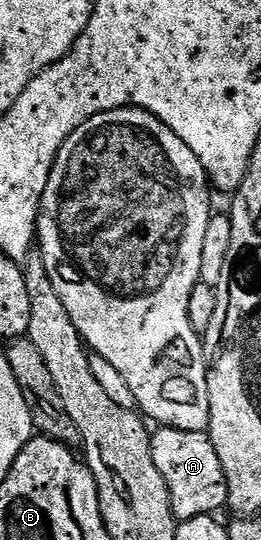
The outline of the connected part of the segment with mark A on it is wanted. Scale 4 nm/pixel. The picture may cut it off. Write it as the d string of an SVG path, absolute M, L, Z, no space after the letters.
M155 427L150 437L150 454L168 488L170 508L175 517L208 516L227 507L228 486L220 466L220 454L216 454L216 446L212 446L206 432Z

